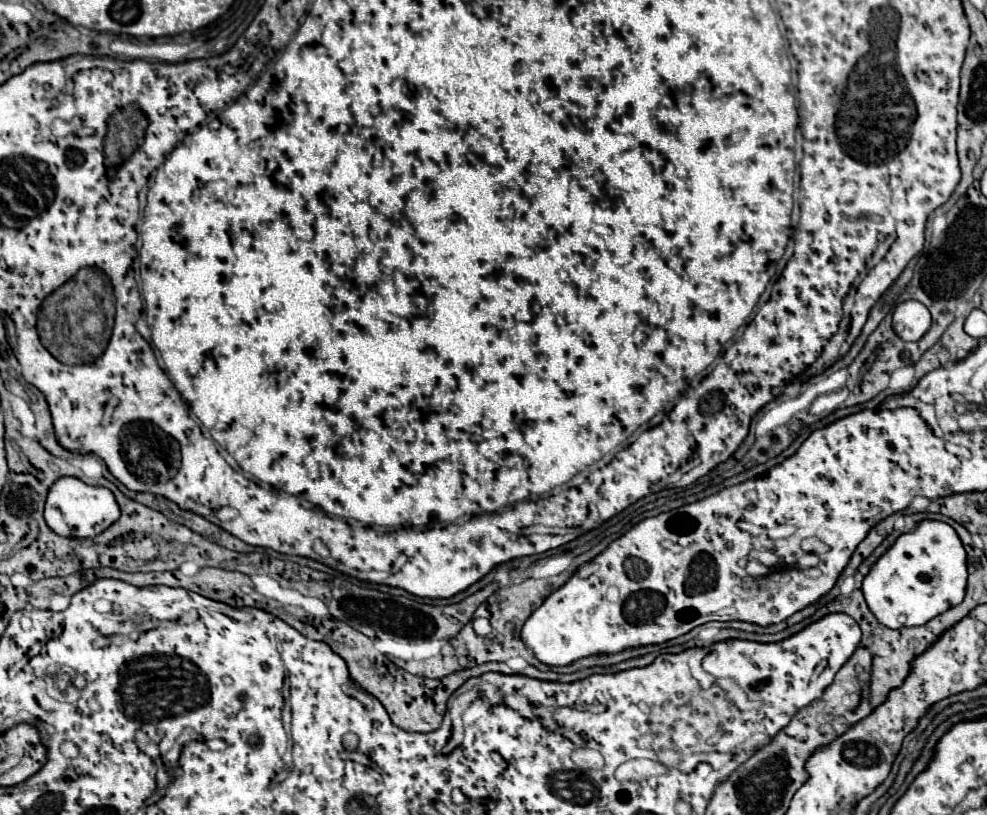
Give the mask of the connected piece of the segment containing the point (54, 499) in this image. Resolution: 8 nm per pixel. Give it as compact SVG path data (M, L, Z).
M60 477L48 491L44 519L60 537L96 537L120 517L114 495L104 487L92 487L76 477Z

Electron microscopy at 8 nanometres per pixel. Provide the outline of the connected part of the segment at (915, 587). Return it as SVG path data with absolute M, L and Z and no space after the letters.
M926 519L914 531L902 533L870 567L862 581L862 593L882 625L890 629L914 627L958 605L964 599L966 577L966 551L958 533L944 521Z

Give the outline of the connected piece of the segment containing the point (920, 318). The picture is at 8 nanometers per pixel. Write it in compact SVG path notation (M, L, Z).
M904 301L892 313L892 327L904 341L918 341L930 329L930 311L920 301Z

